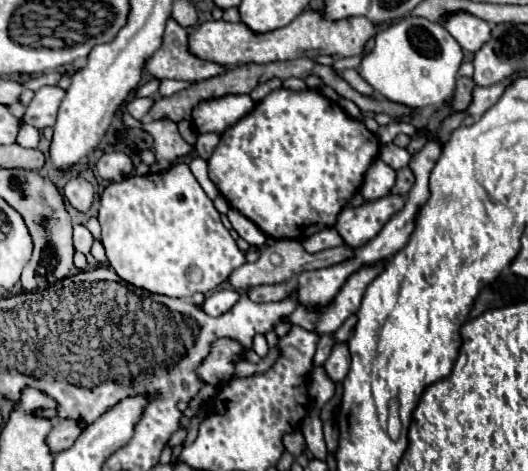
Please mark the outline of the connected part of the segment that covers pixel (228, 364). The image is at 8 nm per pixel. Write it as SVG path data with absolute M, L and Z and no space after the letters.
M216 340L216 344L212 344L212 352L204 358L204 364L196 368L196 376L200 376L200 382L204 384L222 386L232 378L238 360L258 364L260 356L256 356L254 350L244 352L236 340Z

